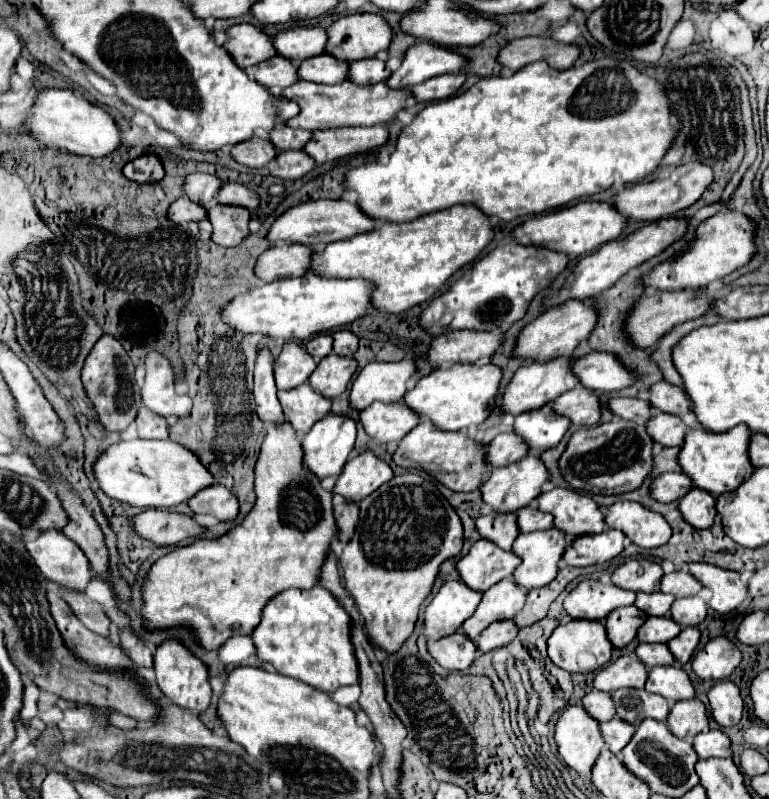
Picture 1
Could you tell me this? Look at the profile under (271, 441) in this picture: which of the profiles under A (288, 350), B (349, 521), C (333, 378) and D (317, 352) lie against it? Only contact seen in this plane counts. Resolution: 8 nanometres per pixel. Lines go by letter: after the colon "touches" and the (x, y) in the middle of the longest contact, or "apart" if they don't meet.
A: apart
B: touches (334, 515)
C: apart
D: apart

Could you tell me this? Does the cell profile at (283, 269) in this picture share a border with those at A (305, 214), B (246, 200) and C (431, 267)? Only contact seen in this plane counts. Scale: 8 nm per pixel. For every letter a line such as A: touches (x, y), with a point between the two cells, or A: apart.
A: touches (295, 242)
B: apart
C: touches (311, 259)

